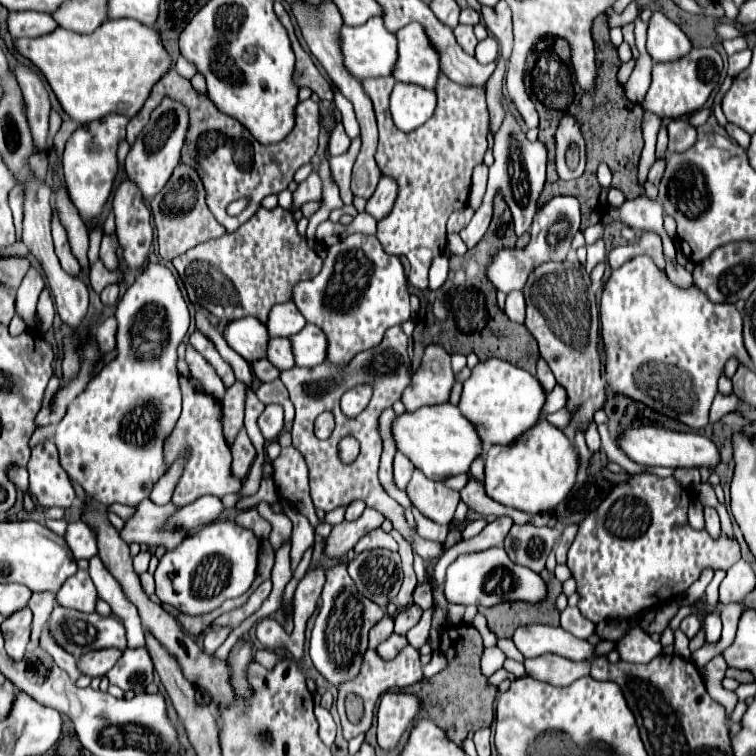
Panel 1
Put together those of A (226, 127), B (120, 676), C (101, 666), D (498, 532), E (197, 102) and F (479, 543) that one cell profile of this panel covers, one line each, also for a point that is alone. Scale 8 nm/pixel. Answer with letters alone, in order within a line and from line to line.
A E
B
C
D F

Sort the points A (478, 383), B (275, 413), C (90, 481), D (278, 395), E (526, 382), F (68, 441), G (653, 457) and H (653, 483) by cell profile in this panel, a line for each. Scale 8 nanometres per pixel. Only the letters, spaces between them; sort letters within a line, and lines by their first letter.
A E
B
C F
D
G
H

